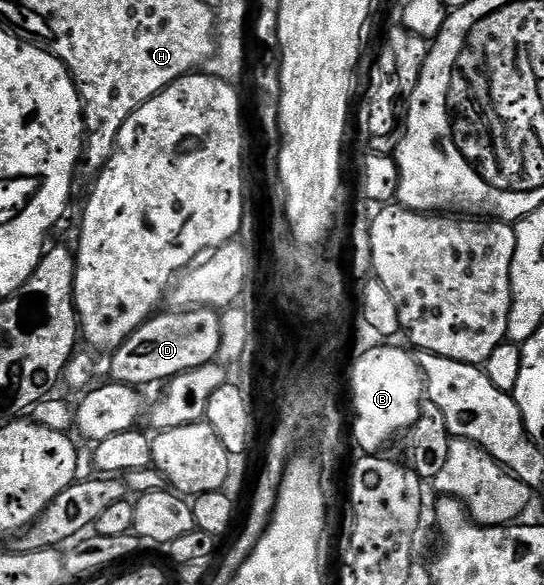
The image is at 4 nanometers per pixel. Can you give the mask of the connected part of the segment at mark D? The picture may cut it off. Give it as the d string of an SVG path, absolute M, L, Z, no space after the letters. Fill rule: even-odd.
M216 310L166 312L152 315L142 327L133 331L133 335L129 335L122 347L110 354L112 382L136 387L155 385L158 381L166 383L185 371L210 365L218 358L223 321Z

